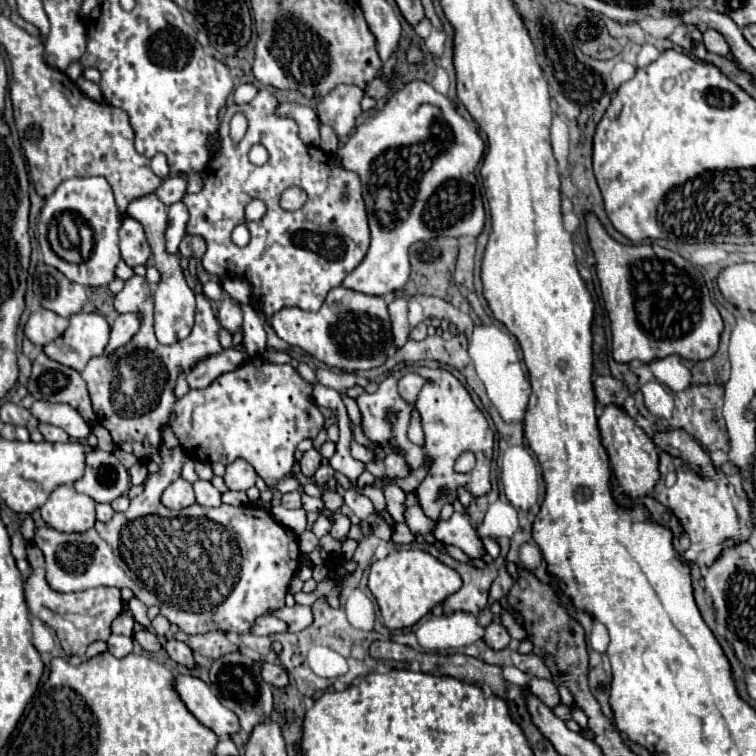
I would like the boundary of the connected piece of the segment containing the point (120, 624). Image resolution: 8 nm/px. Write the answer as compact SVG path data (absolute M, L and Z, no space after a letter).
M123 611L111 625L111 633L113 635L127 635L131 637L133 635L133 615L129 611Z

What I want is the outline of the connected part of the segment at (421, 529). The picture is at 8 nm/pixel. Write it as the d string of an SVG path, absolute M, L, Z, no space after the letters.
M409 493L407 495L407 501L405 501L405 517L407 517L407 527L415 533L415 535L427 535L427 533L433 533L435 529L435 523L425 517L425 513L421 511L419 507L419 501L415 497L415 493Z

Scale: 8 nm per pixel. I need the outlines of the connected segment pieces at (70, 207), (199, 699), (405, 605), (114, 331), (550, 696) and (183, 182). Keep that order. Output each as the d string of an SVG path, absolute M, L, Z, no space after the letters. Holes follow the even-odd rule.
M71 177L71 179L65 179L55 189L55 193L45 199L45 205L41 209L41 219L39 219L37 229L39 229L39 247L41 247L43 261L47 265L59 269L73 283L79 283L79 285L85 285L85 287L105 287L115 279L115 267L121 259L121 253L119 253L119 227L121 227L121 219L119 219L115 197L113 197L113 191L111 191L107 179L103 179L103 177ZM63 211L75 211L77 215L81 215L85 219L85 223L93 231L93 251L91 251L87 261L69 263L65 259L61 259L51 249L51 243L47 239L49 221L53 219L53 215L59 215Z
M179 673L175 675L173 685L185 707L213 733L233 735L239 731L237 715L221 705L221 701L215 697L205 681L195 675Z
M399 549L389 553L385 559L375 561L369 573L369 589L379 605L385 627L401 629L415 625L435 605L443 603L461 587L461 577L451 567L439 563L425 551Z
M123 313L115 319L113 327L111 327L111 339L109 339L109 345L107 345L107 353L115 351L117 347L125 345L141 327L141 319L139 319L139 313Z
M531 679L529 681L529 691L539 697L549 709L555 709L561 705L561 697L559 697L559 689L553 685L553 681L545 681L545 679Z
M169 175L163 179L163 183L155 193L165 205L173 205L181 201L183 195L187 193L187 179L183 175Z

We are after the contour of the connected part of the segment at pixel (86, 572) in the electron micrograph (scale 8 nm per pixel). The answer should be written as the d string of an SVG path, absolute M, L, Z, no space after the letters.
M165 445L161 447L161 473L149 475L144 482L141 495L131 499L131 507L123 513L115 513L113 521L107 523L95 523L95 527L83 531L83 533L61 533L53 527L41 527L35 531L33 543L43 551L45 555L45 569L47 569L47 583L53 591L61 593L73 593L73 591L85 591L91 587L107 585L107 587L129 587L133 589L135 597L141 599L147 607L157 605L161 609L161 615L169 619L169 623L175 623L183 633L197 635L207 633L213 629L219 631L233 631L233 633L249 633L255 625L255 619L261 615L269 615L281 607L285 607L285 593L289 587L289 581L293 579L293 573L299 567L297 561L297 537L293 531L287 531L283 525L279 525L269 511L265 511L259 505L247 505L247 507L233 507L233 505L221 505L221 507L203 507L203 505L191 505L189 513L171 511L163 507L160 498L163 491L171 481L179 479L179 469L187 461L187 453L177 447L169 451Z

